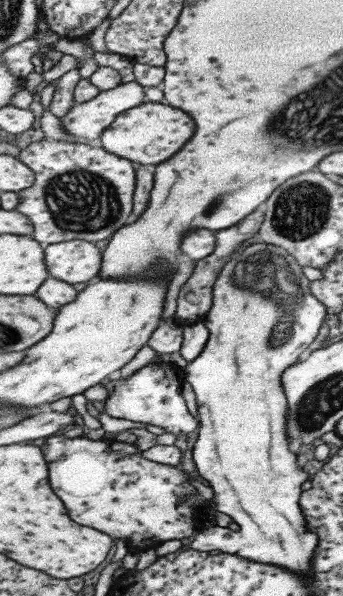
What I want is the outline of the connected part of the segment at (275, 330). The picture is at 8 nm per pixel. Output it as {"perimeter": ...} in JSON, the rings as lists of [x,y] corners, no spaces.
{"perimeter":[[[255,243],[247,246],[239,255],[233,255],[231,261],[225,264],[223,271],[219,274],[214,285],[214,301],[213,307],[207,313],[203,323],[209,328],[210,338],[207,342],[203,353],[186,365],[186,379],[191,383],[196,392],[196,399],[199,409],[199,425],[197,431],[197,439],[193,447],[194,464],[200,476],[205,479],[213,489],[213,498],[209,502],[216,508],[217,513],[223,512],[232,517],[233,521],[239,526],[237,531],[232,531],[226,527],[219,525],[211,527],[211,529],[202,528],[189,545],[182,545],[179,550],[196,549],[203,551],[215,551],[239,555],[245,557],[249,561],[257,561],[257,563],[267,563],[269,565],[279,565],[285,567],[293,573],[299,575],[311,575],[313,573],[313,559],[319,547],[319,534],[315,533],[308,527],[307,516],[303,512],[301,499],[303,491],[303,483],[309,481],[309,473],[304,472],[301,458],[291,451],[291,438],[289,438],[288,424],[290,423],[290,401],[288,394],[283,386],[283,373],[287,369],[297,365],[301,361],[301,355],[305,355],[303,351],[309,349],[309,345],[315,341],[315,337],[319,335],[319,329],[323,327],[325,315],[327,315],[327,307],[321,300],[311,291],[311,281],[305,277],[303,266],[299,264],[297,258],[291,255],[285,248],[269,245],[266,243]]]}

